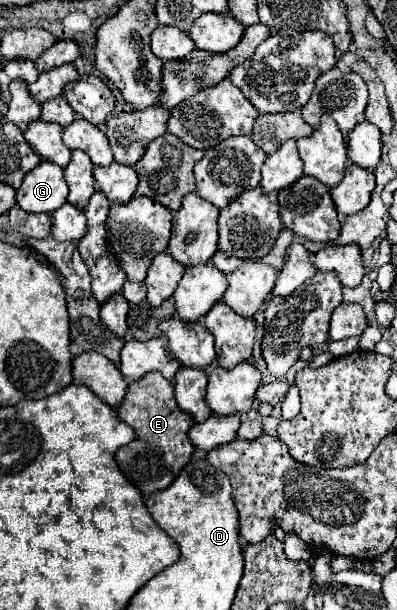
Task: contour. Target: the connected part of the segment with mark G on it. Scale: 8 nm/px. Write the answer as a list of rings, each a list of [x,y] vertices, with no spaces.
[[[40,162],[24,176],[22,186],[16,190],[18,206],[32,214],[54,212],[66,202],[66,196],[68,186],[62,168],[52,162]]]

